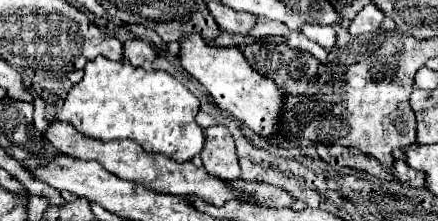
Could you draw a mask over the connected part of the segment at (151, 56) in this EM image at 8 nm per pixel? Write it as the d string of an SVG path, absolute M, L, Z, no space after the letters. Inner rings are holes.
M136 39L136 41L124 43L124 57L134 67L144 67L144 65L152 63L158 55L156 55L156 51L154 51L154 47L150 43Z

